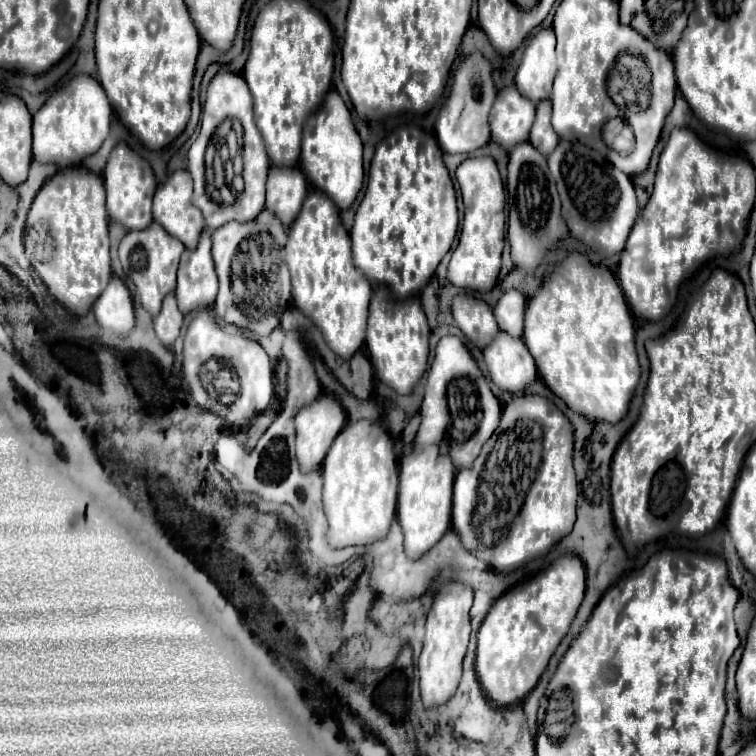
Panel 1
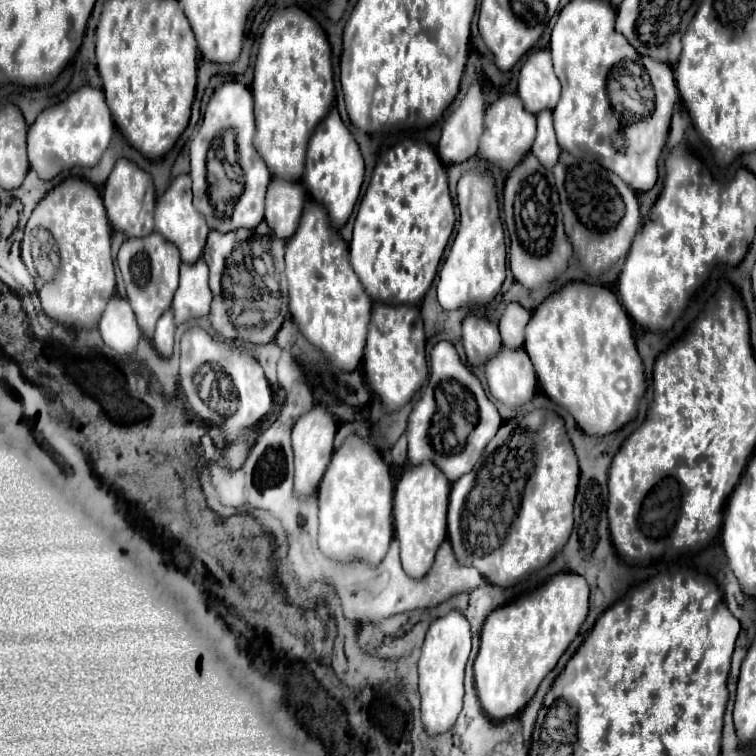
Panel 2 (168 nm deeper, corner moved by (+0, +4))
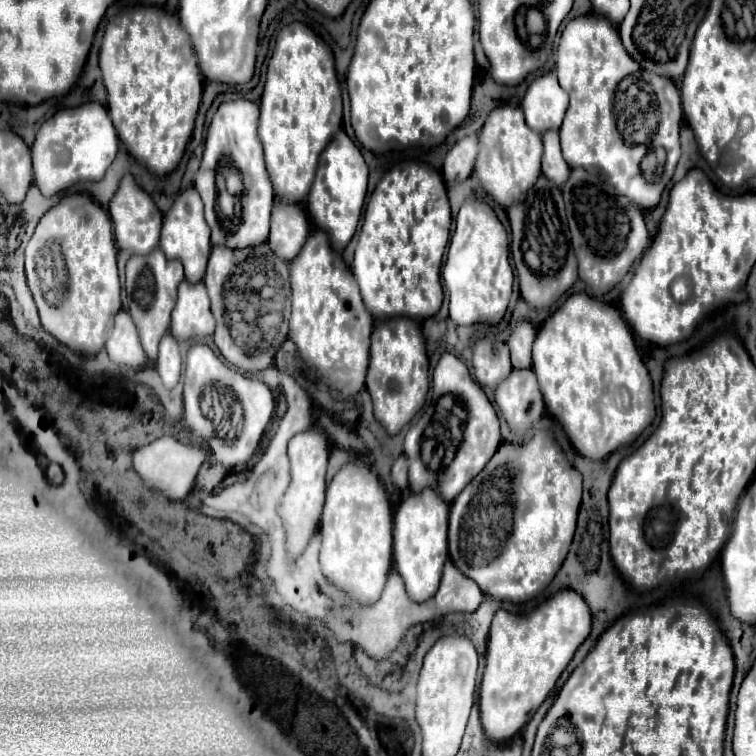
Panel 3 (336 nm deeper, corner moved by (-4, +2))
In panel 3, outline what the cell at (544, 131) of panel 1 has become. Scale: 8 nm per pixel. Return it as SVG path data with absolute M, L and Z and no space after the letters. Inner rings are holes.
M547 130L543 134L543 146L545 146L545 154L543 154L543 174L555 182L559 188L563 188L563 184L569 178L569 166L567 162L563 162L561 156L561 148L559 148L559 132L557 130Z

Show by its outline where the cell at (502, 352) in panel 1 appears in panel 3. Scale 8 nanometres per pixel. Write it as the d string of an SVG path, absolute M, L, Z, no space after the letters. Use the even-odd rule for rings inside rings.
M513 370L509 374L507 382L503 382L503 386L499 386L499 390L495 390L495 402L497 402L503 418L507 420L511 432L515 432L517 436L523 436L529 428L533 428L533 424L545 412L543 396L539 392L539 384L537 384L533 370Z

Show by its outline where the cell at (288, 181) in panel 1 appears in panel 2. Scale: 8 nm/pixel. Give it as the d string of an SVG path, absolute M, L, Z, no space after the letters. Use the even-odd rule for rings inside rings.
M273 178L265 198L265 220L279 238L289 238L299 224L299 216L305 204L305 186L301 182L289 182Z

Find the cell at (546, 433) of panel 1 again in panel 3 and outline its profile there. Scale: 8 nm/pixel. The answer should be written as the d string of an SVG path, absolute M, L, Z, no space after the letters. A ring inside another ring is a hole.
M543 430L537 432L525 446L501 444L499 450L495 452L495 456L487 462L487 466L467 484L467 488L451 504L451 512L449 512L449 558L459 568L459 572L463 572L467 578L477 582L477 586L481 588L483 594L487 594L495 600L509 600L509 602L515 602L515 604L533 600L535 596L539 596L551 584L553 576L557 574L557 570L561 568L561 564L567 556L567 550L569 550L573 534L575 534L579 504L581 504L581 474L567 462L563 450L559 448L559 444L555 444L555 438L553 438L551 432L543 432Z

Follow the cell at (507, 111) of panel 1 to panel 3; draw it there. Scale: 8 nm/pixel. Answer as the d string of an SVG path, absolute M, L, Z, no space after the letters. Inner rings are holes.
M499 106L487 116L479 132L479 154L475 160L473 174L479 178L483 190L501 208L507 210L513 204L523 202L527 198L527 192L535 186L541 174L541 154L541 136L525 124L523 110L513 106Z

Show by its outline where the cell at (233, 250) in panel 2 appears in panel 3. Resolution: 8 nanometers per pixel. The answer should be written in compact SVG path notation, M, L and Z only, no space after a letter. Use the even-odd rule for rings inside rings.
M267 242L247 250L227 250L225 246L211 250L203 282L211 298L211 312L217 320L215 344L223 358L243 372L253 374L269 368L275 352L287 340L285 304L291 294L287 270L287 262L277 258Z

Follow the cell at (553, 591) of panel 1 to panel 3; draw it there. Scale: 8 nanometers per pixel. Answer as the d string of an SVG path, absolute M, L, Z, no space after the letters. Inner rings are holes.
M575 590L557 592L527 616L509 614L507 610L495 614L487 642L487 666L479 690L481 724L489 744L507 742L523 730L531 720L529 716L551 694L561 672L589 632L591 612L583 596Z

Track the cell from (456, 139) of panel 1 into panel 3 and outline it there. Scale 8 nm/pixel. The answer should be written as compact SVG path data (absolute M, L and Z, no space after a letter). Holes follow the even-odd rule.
M471 134L471 136L459 140L447 152L447 158L443 164L443 180L447 186L453 186L453 182L463 182L465 178L469 178L469 174L473 170L477 148L479 148L477 134Z

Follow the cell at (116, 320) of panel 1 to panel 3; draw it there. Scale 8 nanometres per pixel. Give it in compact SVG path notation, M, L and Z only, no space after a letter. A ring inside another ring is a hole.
M123 310L115 316L115 324L107 338L105 350L111 362L115 364L121 364L127 368L143 368L147 364L147 356L141 348L135 324L131 322L131 316Z

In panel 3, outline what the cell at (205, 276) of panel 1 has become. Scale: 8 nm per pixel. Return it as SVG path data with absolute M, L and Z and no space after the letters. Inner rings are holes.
M181 282L177 306L173 308L171 334L177 342L185 342L191 338L211 336L215 330L215 318L209 310L209 296L203 286Z

